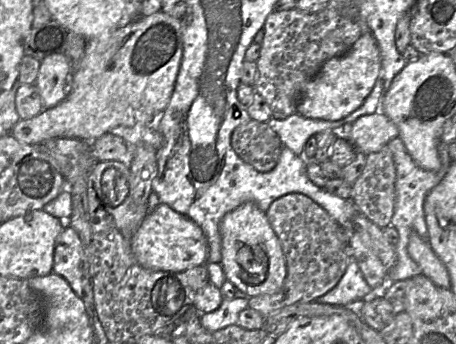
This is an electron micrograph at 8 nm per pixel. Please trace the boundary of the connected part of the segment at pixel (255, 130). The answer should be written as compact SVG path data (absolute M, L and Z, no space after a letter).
M255 120L233 131L231 146L239 158L261 173L276 167L284 147L279 135L267 122Z

